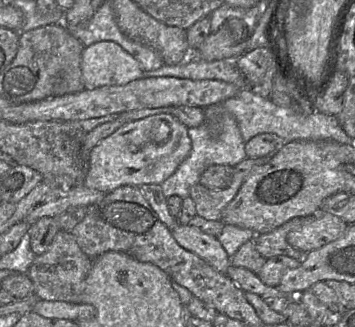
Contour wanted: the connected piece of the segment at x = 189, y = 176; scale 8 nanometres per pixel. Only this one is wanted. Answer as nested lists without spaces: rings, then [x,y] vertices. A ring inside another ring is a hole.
[[[215,103],[203,109],[205,120],[199,127],[188,128],[192,142],[189,156],[179,165],[176,171],[162,184],[162,191],[166,198],[179,196],[182,199],[190,195],[190,189],[200,181],[202,173],[212,165],[229,165],[234,167],[247,158],[245,145],[239,126],[235,118],[221,103]],[[220,122],[222,131],[218,135],[212,134],[211,124]]]

